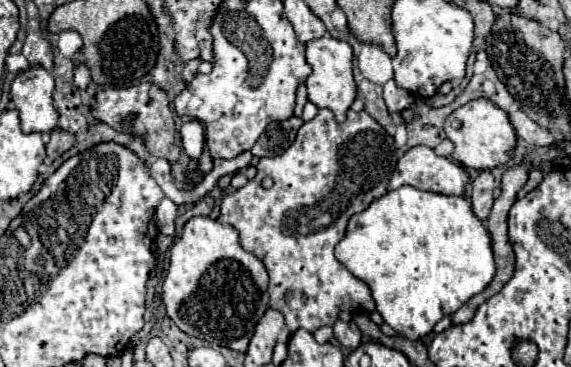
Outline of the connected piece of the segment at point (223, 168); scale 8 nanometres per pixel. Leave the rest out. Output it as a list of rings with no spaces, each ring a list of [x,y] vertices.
[[[240,154],[238,158],[232,158],[232,160],[214,160],[214,168],[206,174],[206,178],[202,180],[202,184],[198,184],[198,186],[200,186],[204,192],[210,192],[222,176],[236,174],[238,170],[246,168],[248,164],[250,164],[250,158],[248,158],[246,154]]]

